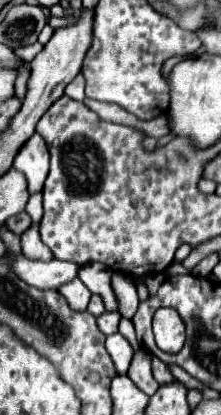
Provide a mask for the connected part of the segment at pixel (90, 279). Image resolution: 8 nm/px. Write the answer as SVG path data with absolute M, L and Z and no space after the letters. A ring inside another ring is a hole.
M86 264L86 266L80 266L78 278L92 290L92 294L102 296L106 310L118 310L118 300L114 296L112 282L110 282L112 278L110 268L106 268L104 264Z

